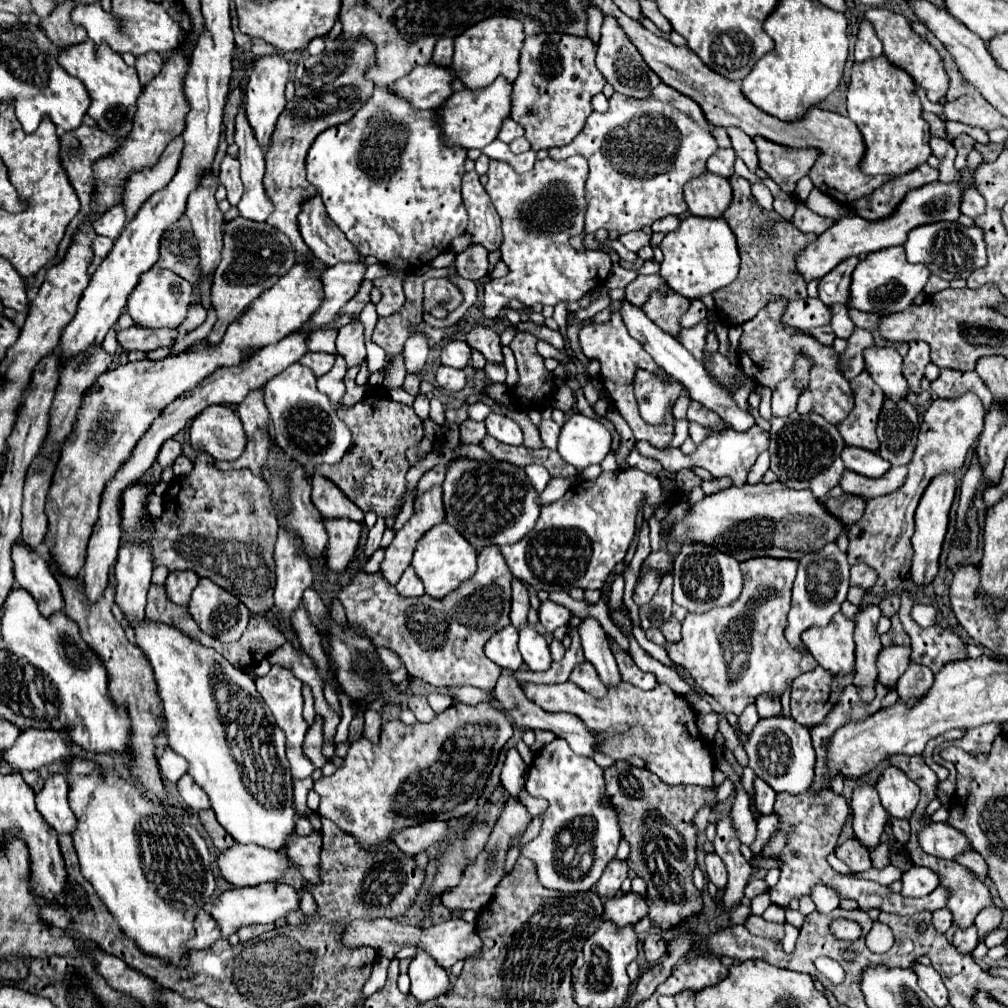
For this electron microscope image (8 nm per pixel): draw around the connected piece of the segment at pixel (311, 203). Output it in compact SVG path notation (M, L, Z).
M320 196L304 202L298 216L298 228L314 258L324 262L326 266L334 266L338 262L360 262L356 248L352 248L352 244L348 244L348 238L336 228L336 224L328 220Z

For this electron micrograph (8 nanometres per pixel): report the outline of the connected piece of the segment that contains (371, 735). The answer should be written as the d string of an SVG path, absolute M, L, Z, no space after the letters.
M366 710L364 714L364 738L372 740L372 742L378 742L380 738L380 714L378 712L372 712L372 710Z

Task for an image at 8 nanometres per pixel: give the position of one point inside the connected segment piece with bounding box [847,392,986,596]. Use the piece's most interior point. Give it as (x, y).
(949, 428)

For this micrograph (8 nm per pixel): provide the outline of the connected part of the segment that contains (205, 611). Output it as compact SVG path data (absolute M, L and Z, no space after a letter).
M200 578L188 608L198 626L222 642L238 640L252 614L246 604L240 604L236 596L224 592L224 588L208 578Z

